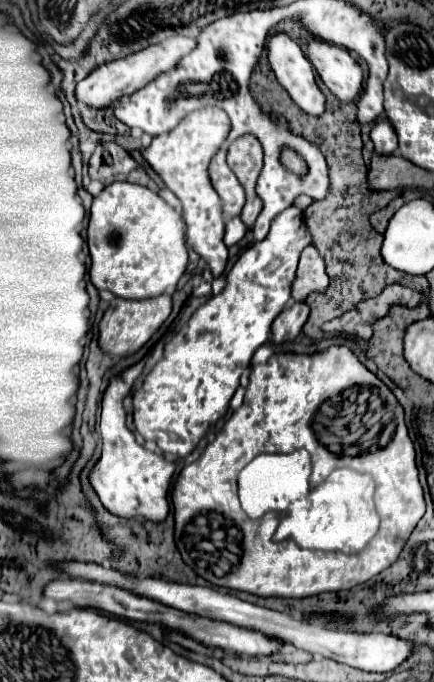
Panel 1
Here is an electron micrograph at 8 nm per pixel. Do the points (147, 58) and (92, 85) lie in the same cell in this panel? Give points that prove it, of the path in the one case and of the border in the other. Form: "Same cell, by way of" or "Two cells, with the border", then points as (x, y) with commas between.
Same cell, by way of (118, 83)

